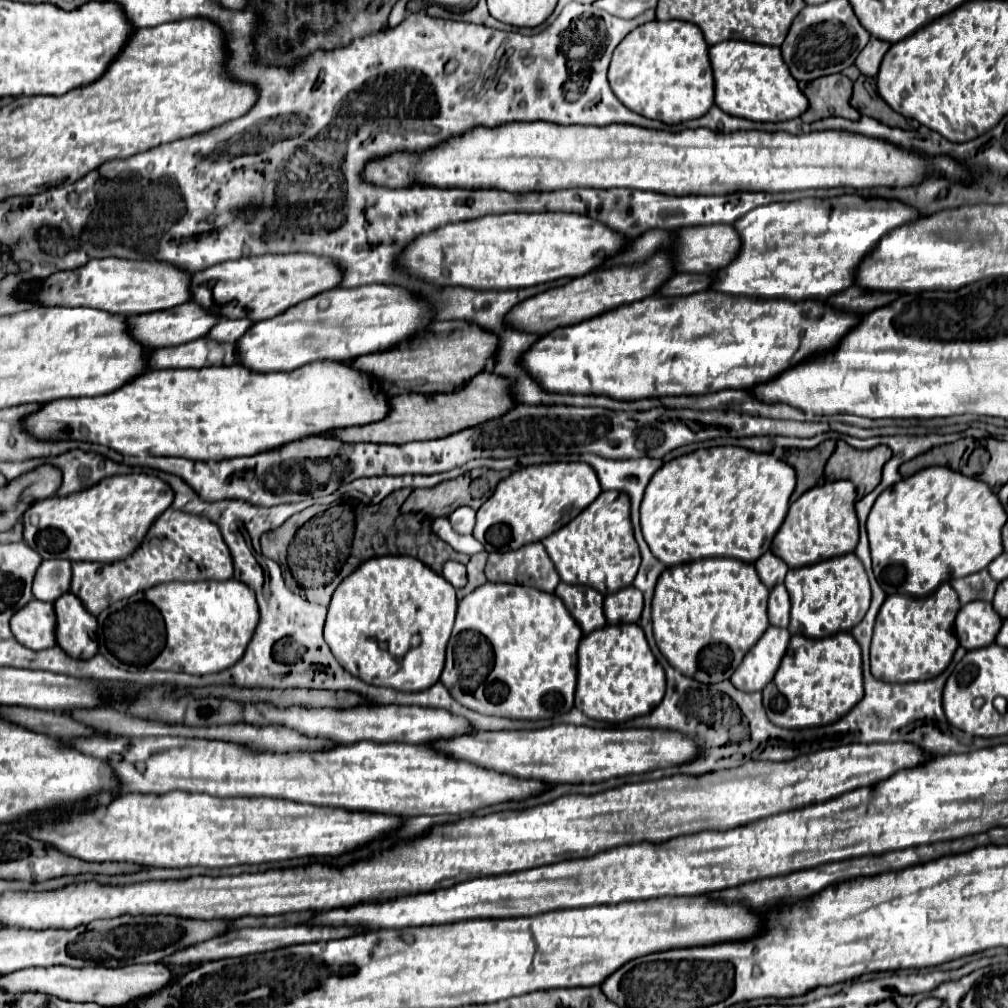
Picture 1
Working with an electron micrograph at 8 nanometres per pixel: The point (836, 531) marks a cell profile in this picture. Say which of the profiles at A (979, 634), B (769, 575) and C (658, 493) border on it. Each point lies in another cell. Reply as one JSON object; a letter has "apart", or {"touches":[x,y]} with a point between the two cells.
{"A":"apart","B":{"touches":[780,558]},"C":{"touches":[780,527]}}

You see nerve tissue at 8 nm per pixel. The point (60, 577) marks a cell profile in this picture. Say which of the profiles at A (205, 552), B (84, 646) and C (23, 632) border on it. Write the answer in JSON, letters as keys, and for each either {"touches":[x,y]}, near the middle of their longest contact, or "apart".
{"A":{"touches":[71,576]},"B":{"touches":[59,596]},"C":{"touches":[43,600]}}

